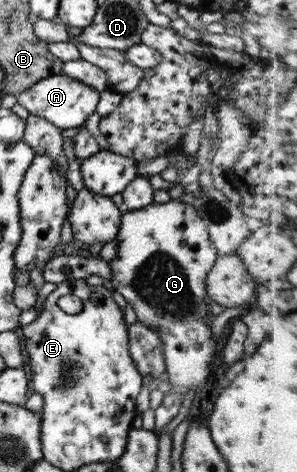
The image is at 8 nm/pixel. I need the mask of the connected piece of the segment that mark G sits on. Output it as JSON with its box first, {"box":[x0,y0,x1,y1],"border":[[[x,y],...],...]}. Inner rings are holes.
{"box":[105,199,217,430],"border":[[[170,199],[168,202],[163,203],[151,203],[141,209],[122,210],[119,227],[114,239],[118,241],[117,251],[115,256],[108,261],[111,275],[110,279],[105,283],[108,289],[117,291],[117,293],[125,299],[126,303],[131,306],[131,309],[135,312],[136,321],[142,323],[145,327],[152,327],[152,329],[156,331],[156,334],[159,336],[162,343],[161,347],[165,366],[164,375],[171,388],[163,394],[161,403],[159,403],[159,406],[154,409],[154,429],[158,430],[164,425],[167,425],[167,423],[179,413],[179,409],[181,409],[181,405],[183,405],[183,397],[189,393],[190,389],[201,387],[201,385],[207,381],[207,375],[209,375],[209,371],[211,371],[211,359],[213,359],[214,356],[216,341],[211,338],[211,329],[209,328],[209,322],[211,319],[208,316],[208,305],[205,301],[207,295],[204,283],[207,272],[211,269],[217,256],[216,249],[208,238],[207,228],[204,221],[201,221],[201,218],[197,215],[194,207],[191,204],[181,202],[180,199]]]}

